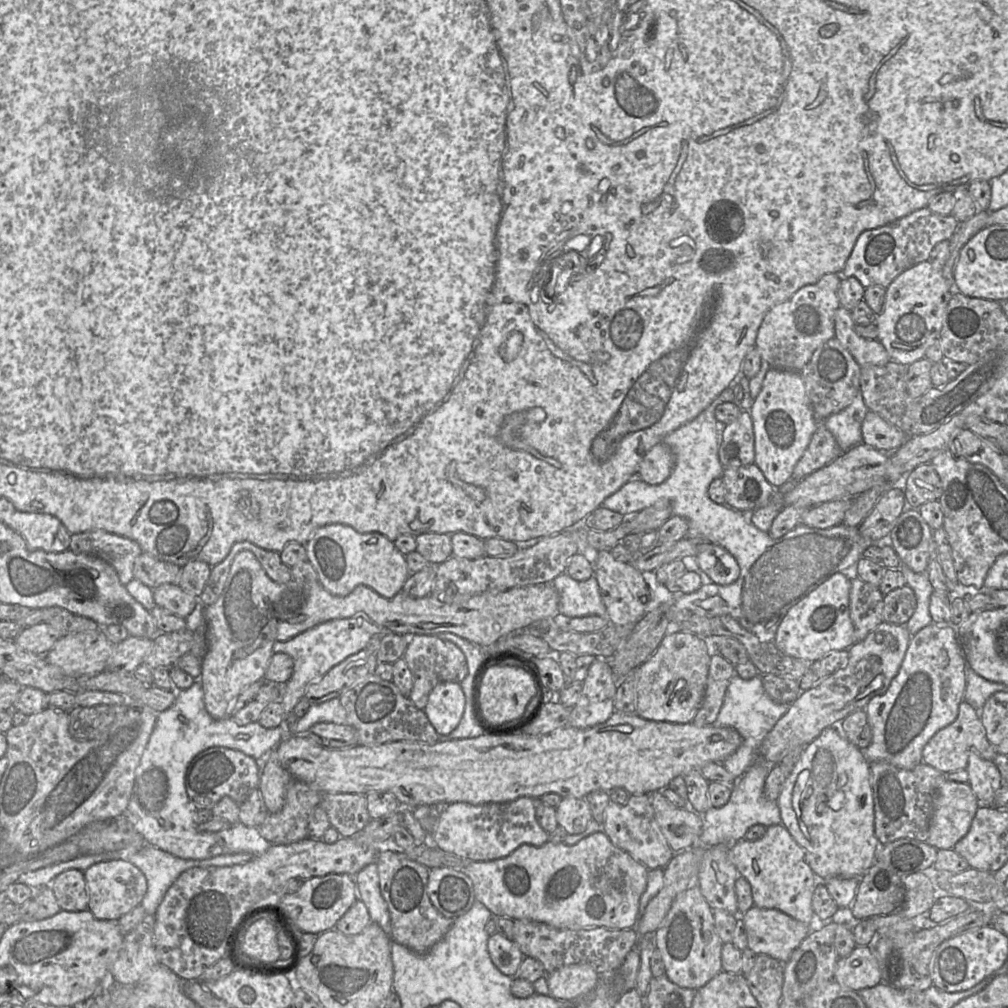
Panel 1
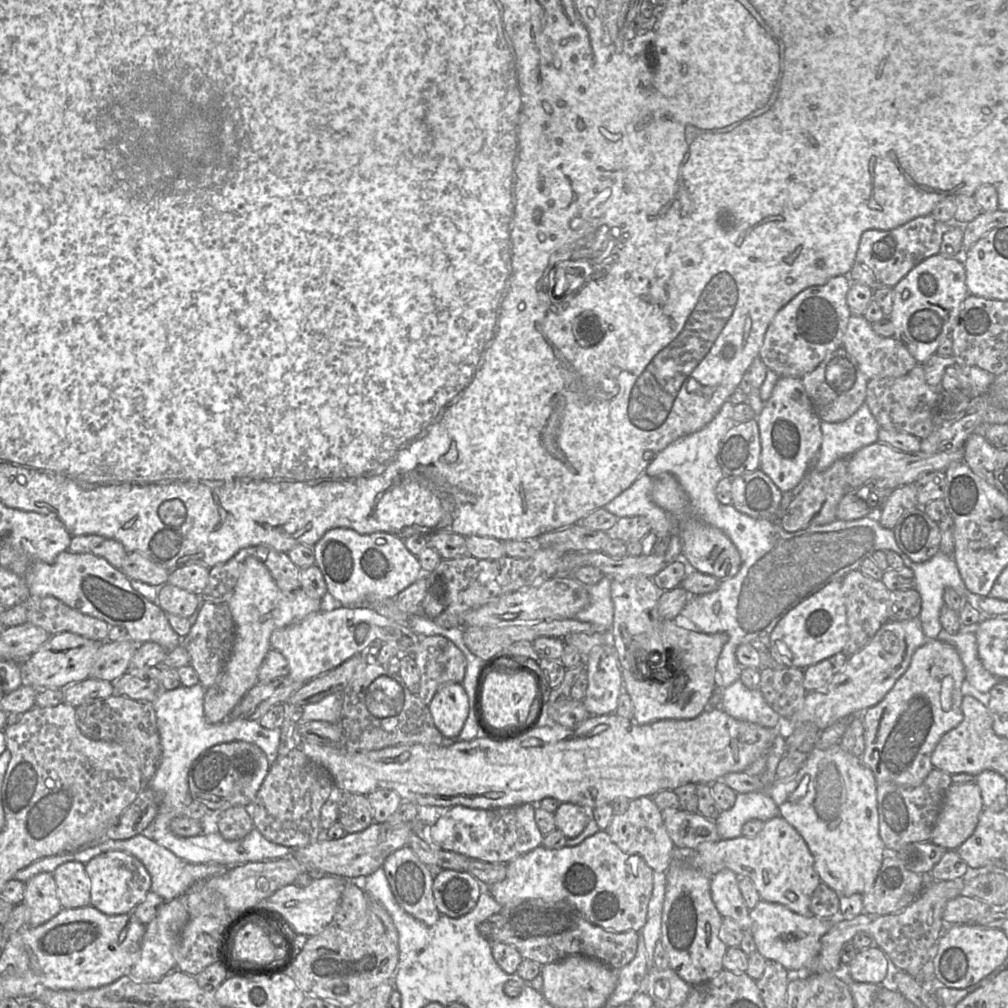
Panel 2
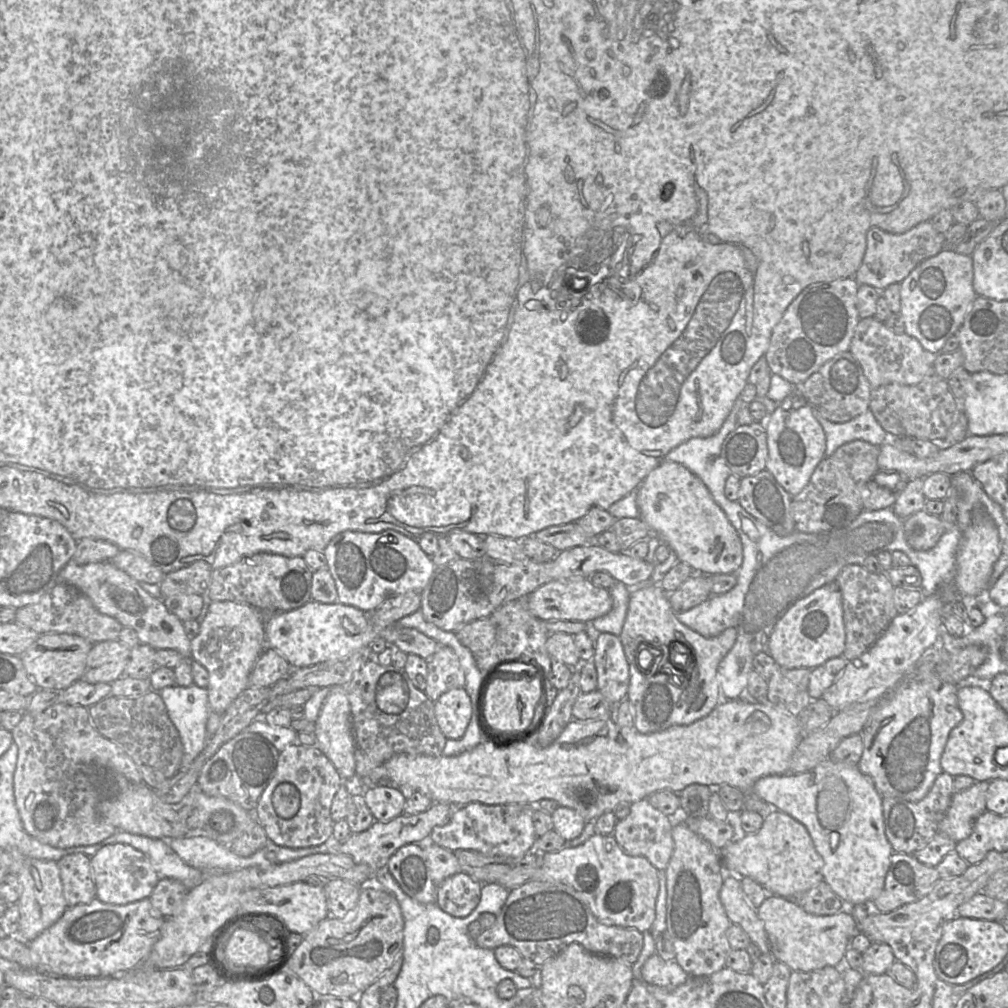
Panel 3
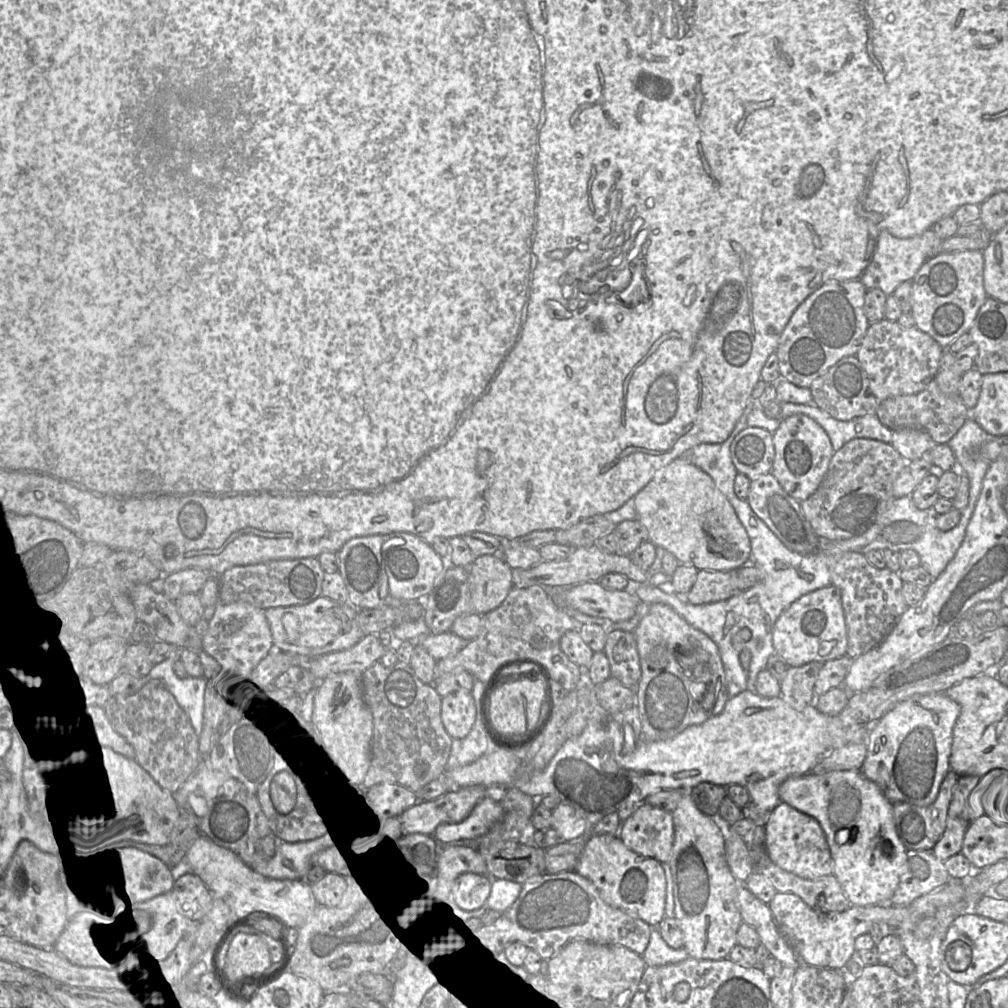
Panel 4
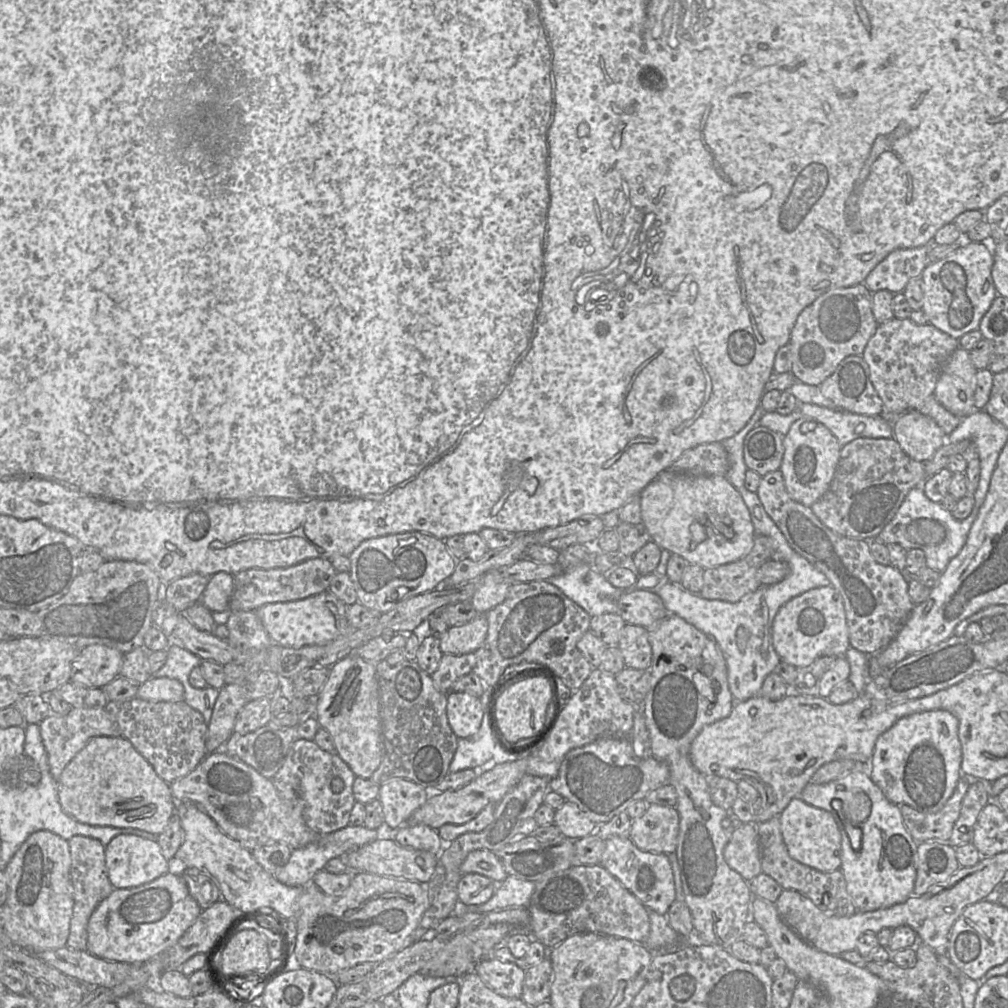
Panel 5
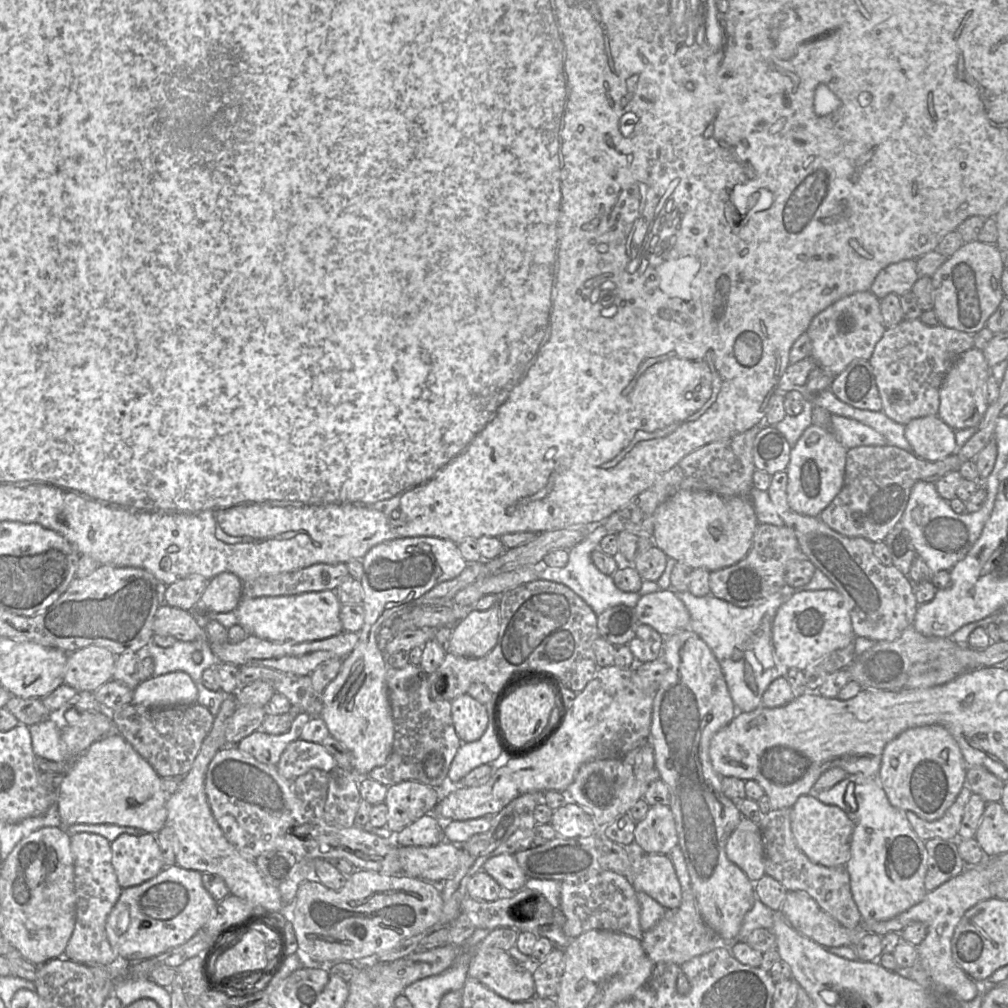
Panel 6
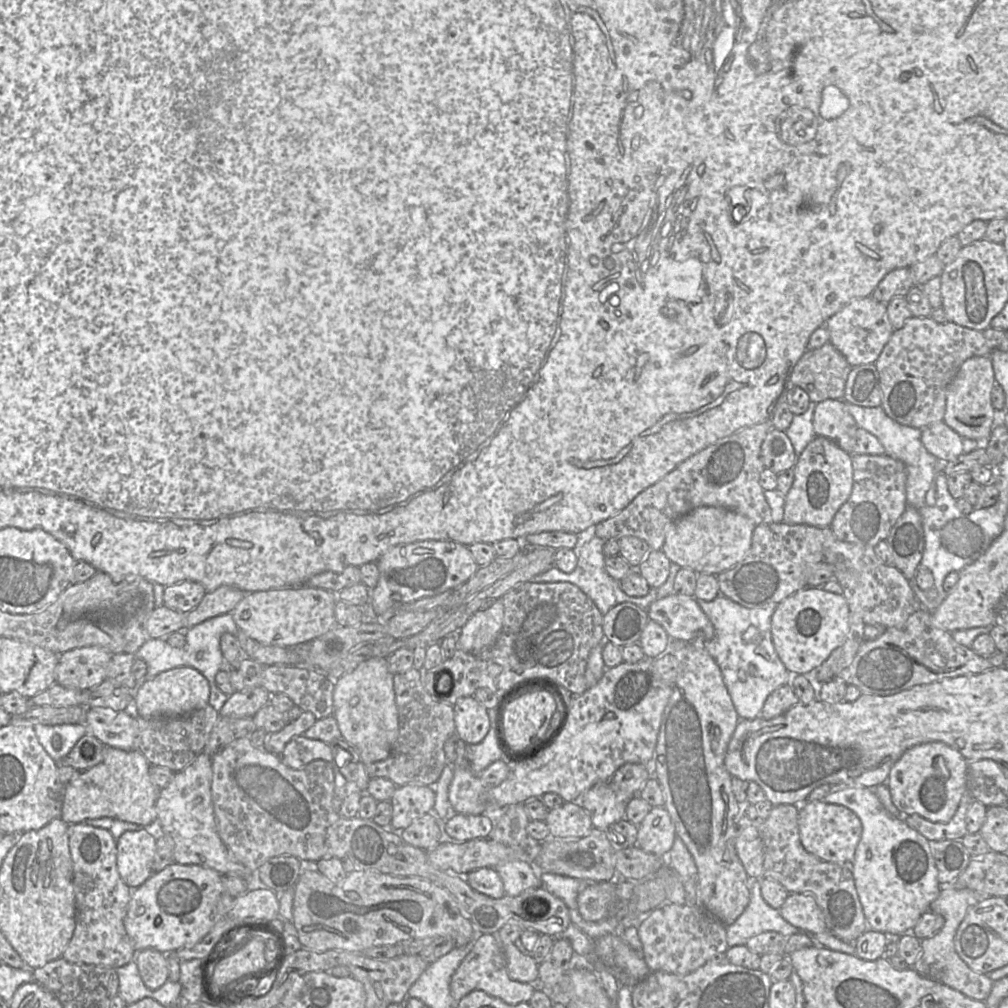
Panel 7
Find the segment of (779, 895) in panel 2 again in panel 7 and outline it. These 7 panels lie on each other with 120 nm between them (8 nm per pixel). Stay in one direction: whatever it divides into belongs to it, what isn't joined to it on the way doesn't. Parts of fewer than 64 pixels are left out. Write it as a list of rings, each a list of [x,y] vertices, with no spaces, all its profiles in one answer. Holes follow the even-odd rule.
[[[805,801],[799,811],[800,840],[807,852],[831,863],[852,862],[861,839],[862,823],[849,808],[819,801]]]

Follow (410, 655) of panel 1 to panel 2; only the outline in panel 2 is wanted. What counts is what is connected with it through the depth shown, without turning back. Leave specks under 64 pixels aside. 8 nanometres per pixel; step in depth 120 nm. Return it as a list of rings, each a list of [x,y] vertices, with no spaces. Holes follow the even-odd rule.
[[[421,636],[413,658],[420,675],[417,696],[427,706],[441,686],[463,682],[466,658],[462,651],[444,636]]]

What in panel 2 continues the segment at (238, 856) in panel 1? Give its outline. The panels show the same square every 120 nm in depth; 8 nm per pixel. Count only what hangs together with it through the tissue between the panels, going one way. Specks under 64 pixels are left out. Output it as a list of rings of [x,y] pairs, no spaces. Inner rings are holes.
[[[138,834],[127,840],[108,840],[92,848],[65,853],[69,854],[69,856],[73,856],[73,860],[68,860],[66,862],[77,861],[87,864],[94,857],[108,851],[122,851],[136,857],[139,861],[141,861],[151,877],[150,890],[158,894],[165,902],[171,901],[174,898],[185,894],[195,884],[203,883],[210,877],[219,875],[225,870],[231,868],[215,863],[188,863],[177,857],[168,849],[158,845],[153,839],[146,837],[143,834]]]

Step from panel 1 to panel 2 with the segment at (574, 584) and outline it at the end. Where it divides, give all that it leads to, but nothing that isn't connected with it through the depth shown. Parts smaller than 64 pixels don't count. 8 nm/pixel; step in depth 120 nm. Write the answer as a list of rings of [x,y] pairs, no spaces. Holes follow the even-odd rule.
[[[608,576],[594,585],[585,585],[589,596],[589,604],[579,611],[574,619],[582,622],[588,622],[609,632],[613,623],[613,603],[611,599],[611,581]]]

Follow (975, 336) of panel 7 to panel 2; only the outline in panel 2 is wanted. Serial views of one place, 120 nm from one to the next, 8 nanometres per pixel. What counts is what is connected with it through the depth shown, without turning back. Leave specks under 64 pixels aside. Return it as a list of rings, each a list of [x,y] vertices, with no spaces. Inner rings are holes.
[[[850,316],[842,347],[857,361],[860,370],[869,380],[902,377],[918,364],[902,342],[894,337],[882,337],[876,334],[871,323],[863,316]]]

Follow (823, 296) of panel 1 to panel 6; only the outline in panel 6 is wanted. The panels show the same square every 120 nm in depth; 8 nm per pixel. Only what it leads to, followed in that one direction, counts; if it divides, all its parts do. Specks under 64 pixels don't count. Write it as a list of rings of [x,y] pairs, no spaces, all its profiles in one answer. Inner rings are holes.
[[[862,291],[841,298],[818,313],[805,333],[811,340],[810,357],[832,375],[837,376],[853,360],[869,360],[886,329],[880,299],[871,291]]]

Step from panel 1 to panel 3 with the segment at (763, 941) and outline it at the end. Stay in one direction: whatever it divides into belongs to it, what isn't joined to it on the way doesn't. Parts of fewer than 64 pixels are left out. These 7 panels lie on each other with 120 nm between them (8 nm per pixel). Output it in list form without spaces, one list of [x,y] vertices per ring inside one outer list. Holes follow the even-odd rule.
[[[767,895],[757,915],[764,924],[769,944],[769,954],[794,972],[811,972],[825,967],[844,965],[845,953],[856,935],[857,924],[846,909],[835,915],[813,915],[800,907],[795,900]]]

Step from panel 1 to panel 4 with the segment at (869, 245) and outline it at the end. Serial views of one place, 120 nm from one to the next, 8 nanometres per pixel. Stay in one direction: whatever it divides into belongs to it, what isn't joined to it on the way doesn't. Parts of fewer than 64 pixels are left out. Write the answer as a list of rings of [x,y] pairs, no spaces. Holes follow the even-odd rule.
[[[933,229],[911,238],[898,238],[882,230],[878,235],[872,260],[859,279],[867,289],[879,288],[886,295],[892,295],[902,282],[912,281],[928,259],[941,253],[942,241]]]

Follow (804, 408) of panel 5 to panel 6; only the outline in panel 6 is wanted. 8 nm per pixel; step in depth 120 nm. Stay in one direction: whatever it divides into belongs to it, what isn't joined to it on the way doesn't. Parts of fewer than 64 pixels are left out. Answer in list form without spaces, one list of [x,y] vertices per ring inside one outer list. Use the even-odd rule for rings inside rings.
[[[831,414],[831,428],[846,449],[888,445],[882,434],[852,418]]]

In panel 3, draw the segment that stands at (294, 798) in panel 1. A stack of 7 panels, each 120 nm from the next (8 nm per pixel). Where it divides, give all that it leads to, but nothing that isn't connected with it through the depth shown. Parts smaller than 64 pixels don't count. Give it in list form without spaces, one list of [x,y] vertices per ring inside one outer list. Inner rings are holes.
[[[296,741],[280,752],[276,772],[262,792],[253,816],[261,824],[267,837],[279,846],[305,848],[330,842],[335,823],[331,817],[331,805],[334,796],[343,783],[344,781],[335,766],[318,747],[306,746]],[[301,768],[308,771],[308,777],[304,781],[298,777]],[[284,782],[293,784],[300,793],[299,811],[290,819],[279,817],[272,804],[274,790]]]

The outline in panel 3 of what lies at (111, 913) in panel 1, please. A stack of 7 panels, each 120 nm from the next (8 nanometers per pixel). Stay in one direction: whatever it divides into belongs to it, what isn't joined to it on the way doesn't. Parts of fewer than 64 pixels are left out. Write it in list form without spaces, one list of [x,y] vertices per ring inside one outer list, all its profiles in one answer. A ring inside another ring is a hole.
[[[116,843],[102,847],[90,858],[96,898],[103,903],[127,905],[149,898],[159,879],[149,858],[130,845]]]

